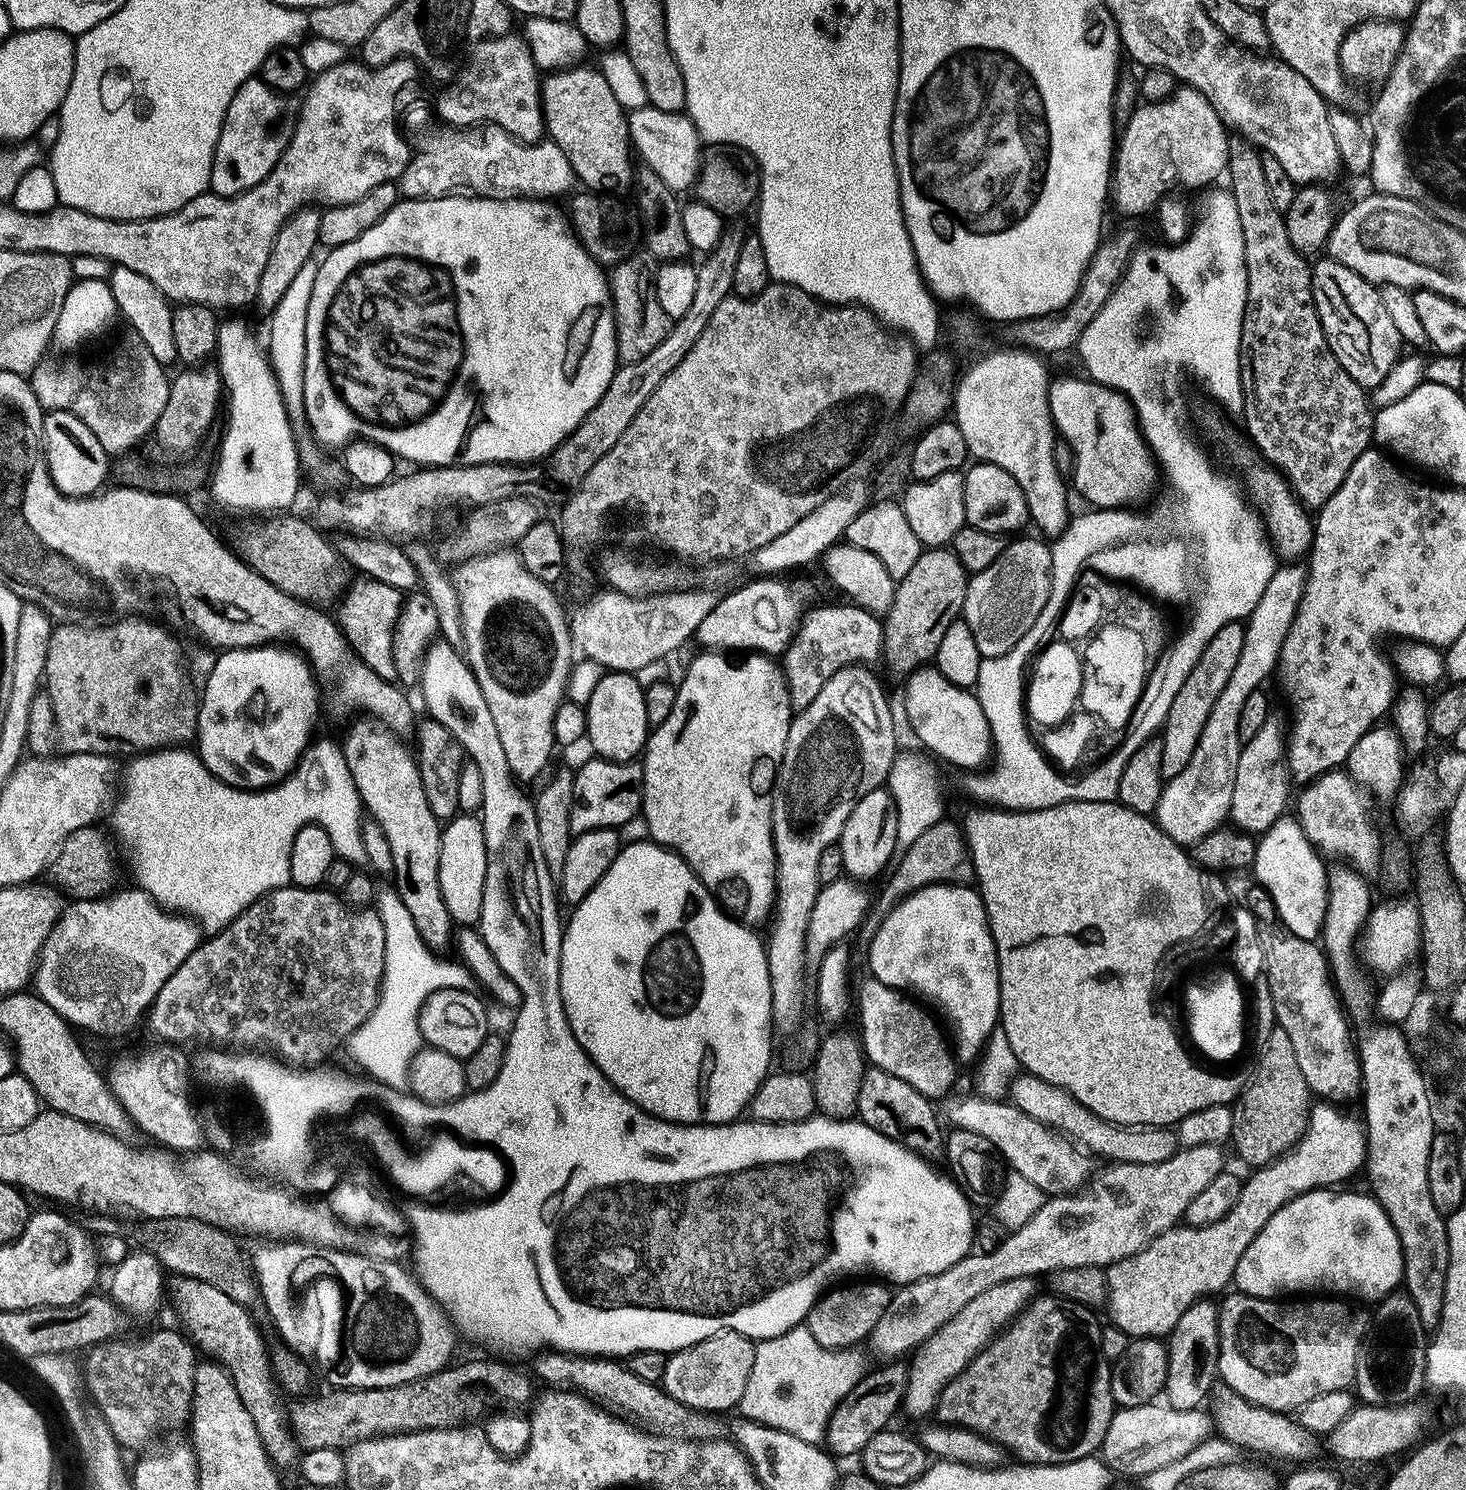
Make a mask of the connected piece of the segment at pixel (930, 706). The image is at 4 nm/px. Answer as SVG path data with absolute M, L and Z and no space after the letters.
M935 666L917 668L920 669L910 673L904 684L904 716L908 719L913 734L934 755L941 756L960 768L976 770L987 765L990 760L992 735L975 691L959 688L944 678Z

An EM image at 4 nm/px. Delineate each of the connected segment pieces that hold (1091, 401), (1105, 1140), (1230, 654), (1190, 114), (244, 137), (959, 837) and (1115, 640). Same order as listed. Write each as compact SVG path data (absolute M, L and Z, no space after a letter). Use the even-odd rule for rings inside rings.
M1088 378L1053 379L1048 389L1048 405L1055 431L1073 450L1071 487L1076 487L1092 503L1089 505L1100 510L1116 510L1121 506L1128 506L1124 504L1136 504L1151 494L1152 487L1156 484L1158 460L1153 456L1148 441L1144 439L1144 433L1140 431L1132 401L1124 393Z
M1022 1072L1015 1075L1009 1084L1008 1096L1016 1108L1079 1142L1097 1157L1105 1156L1108 1162L1160 1163L1174 1155L1178 1149L1176 1133L1171 1127L1155 1128L1152 1124L1112 1124L1091 1112L1065 1088L1054 1086L1032 1073Z
M1230 623L1218 630L1210 642L1206 642L1206 650L1202 650L1202 658L1198 658L1198 666L1186 674L1186 682L1182 682L1182 690L1174 697L1170 706L1170 714L1164 720L1162 735L1162 774L1165 781L1172 780L1190 762L1190 754L1194 754L1194 746L1198 746L1198 734L1202 734L1202 726L1206 726L1206 718L1210 718L1210 710L1214 710L1214 702L1218 702L1218 694L1230 682L1230 674L1234 674L1234 666L1238 666L1238 654L1242 654L1244 642L1244 624Z
M1180 86L1180 87L1177 87L1175 92L1172 92L1170 94L1170 98L1166 98L1162 102L1154 102L1153 104L1141 103L1136 109L1133 110L1131 118L1123 123L1122 128L1124 128L1124 133L1122 133L1121 136L1119 133L1118 147L1115 149L1115 152L1114 152L1114 204L1116 200L1116 208L1124 216L1140 216L1143 214L1143 212L1151 213L1153 209L1155 209L1156 205L1159 204L1160 201L1163 200L1165 196L1169 195L1169 193L1171 193L1173 190L1180 190L1176 188L1204 188L1205 187L1204 189L1207 189L1209 186L1212 186L1212 185L1207 186L1207 184L1212 184L1215 182L1216 179L1219 178L1219 176L1221 179L1221 177L1225 175L1225 172L1228 166L1228 138L1229 138L1230 132L1229 132L1229 129L1225 126L1225 124L1222 123L1222 121L1220 121L1220 119L1218 118L1218 114L1214 110L1214 106L1210 106L1210 102L1198 90L1194 90L1193 88L1190 88L1187 86Z
M253 78L238 86L238 94L226 110L208 179L211 191L218 196L237 196L262 182L282 158L296 129L298 104L291 95L275 92L266 82Z
M951 818L940 820L930 830L922 830L913 844L903 849L904 857L896 869L891 869L892 877L884 884L880 897L871 901L854 939L860 950L867 949L871 944L874 934L880 928L884 916L895 904L900 903L904 897L916 892L920 888L926 888L930 884L958 884L968 886L973 883L974 873L972 871L972 855L968 853L968 842L964 838L963 827L956 824ZM868 916L868 917L867 917Z
M1128 626L1102 632L1100 638L1087 641L1082 650L1082 659L1083 676L1079 696L1081 709L1114 730L1125 729L1143 697L1146 682L1146 653L1139 632L1130 630Z

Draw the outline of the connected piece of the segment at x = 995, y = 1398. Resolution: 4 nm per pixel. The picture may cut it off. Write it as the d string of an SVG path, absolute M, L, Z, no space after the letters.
M1055 1294L1047 1295L1037 1295L947 1384L936 1403L934 1416L941 1424L968 1428L987 1440L993 1440L1009 1453L1016 1452L1017 1461L1069 1464L1099 1453L1114 1411L1112 1369L1110 1360L1100 1349L1097 1313L1086 1304L1076 1304Z

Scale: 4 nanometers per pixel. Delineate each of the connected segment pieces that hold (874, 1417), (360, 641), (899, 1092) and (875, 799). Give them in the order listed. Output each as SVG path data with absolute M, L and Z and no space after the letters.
M888 1362L884 1365L885 1368L880 1368L877 1372L869 1371L863 1375L853 1389L837 1402L836 1409L830 1414L824 1440L827 1451L833 1457L855 1457L863 1452L866 1442L870 1442L874 1434L885 1431L891 1425L888 1423L891 1422L892 1415L901 1409L908 1365L904 1362Z
M369 578L356 579L360 580L354 581L352 585L350 583L347 585L346 591L339 601L340 609L334 612L335 619L354 652L356 648L355 655L358 659L366 666L370 666L370 670L374 670L374 674L378 674L378 678L395 681L397 675L392 642L394 625L398 620L398 609L401 607L401 593L380 581Z
M869 1067L862 1078L861 1090L858 1091L856 1116L863 1124L878 1130L878 1134L897 1140L905 1148L925 1158L938 1157L945 1151L945 1133L940 1133L940 1124L936 1121L936 1112L932 1109L933 1101L923 1096L902 1078L886 1074L886 1070Z
M878 787L874 791L866 793L855 804L854 810L843 826L842 834L838 841L838 847L842 854L842 862L845 873L858 882L869 882L868 880L876 877L885 867L889 867L889 860L894 852L897 851L897 808L894 806L894 800L887 789Z

